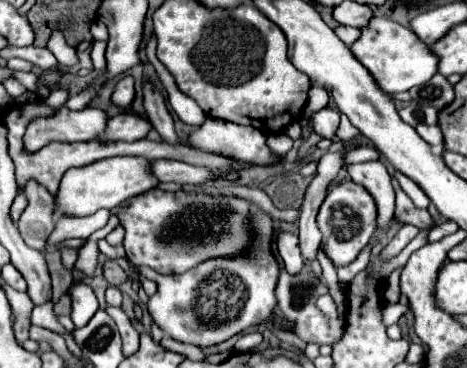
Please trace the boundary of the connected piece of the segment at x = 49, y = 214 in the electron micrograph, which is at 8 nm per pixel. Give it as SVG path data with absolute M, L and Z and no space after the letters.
M26 184L22 192L28 198L28 206L24 214L18 220L20 236L26 240L26 244L38 252L44 252L46 240L54 228L54 196L42 188L42 184Z

